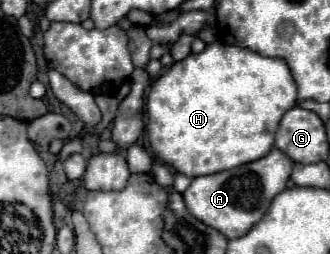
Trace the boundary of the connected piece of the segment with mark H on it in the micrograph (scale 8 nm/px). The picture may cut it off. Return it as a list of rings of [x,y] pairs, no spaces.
[[[214,41],[206,45],[202,53],[190,53],[186,59],[176,61],[168,71],[152,81],[146,101],[148,139],[160,159],[170,163],[174,171],[188,177],[210,175],[268,155],[274,145],[274,135],[282,115],[294,105],[296,83],[284,59],[264,57],[246,47]]]

